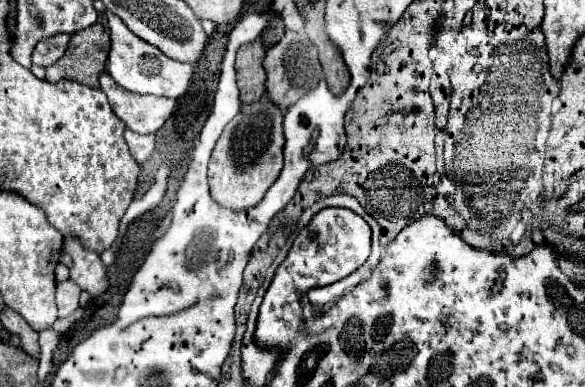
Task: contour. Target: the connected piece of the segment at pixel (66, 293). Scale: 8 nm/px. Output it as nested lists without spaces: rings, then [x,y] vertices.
[[[72,280],[60,282],[56,288],[56,304],[58,304],[58,314],[60,316],[70,316],[74,310],[78,310],[80,302],[80,286]]]

